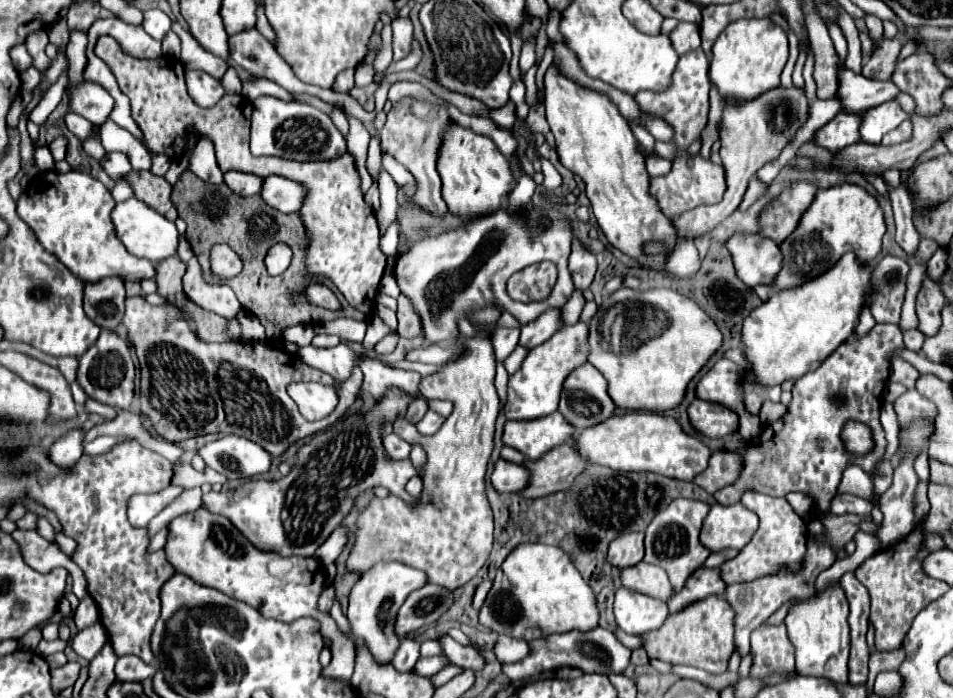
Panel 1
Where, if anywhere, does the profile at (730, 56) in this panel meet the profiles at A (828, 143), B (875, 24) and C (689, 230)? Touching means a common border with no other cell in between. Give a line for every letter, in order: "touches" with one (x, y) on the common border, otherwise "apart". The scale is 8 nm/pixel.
A: apart
B: apart
C: touches (752, 100)

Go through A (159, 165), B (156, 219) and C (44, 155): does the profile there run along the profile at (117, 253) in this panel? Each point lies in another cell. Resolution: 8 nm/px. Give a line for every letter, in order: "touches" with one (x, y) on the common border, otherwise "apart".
A: apart
B: touches (122, 242)
C: touches (47, 171)

